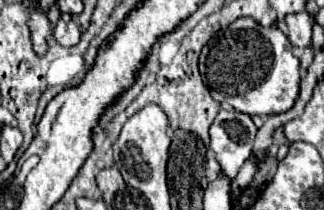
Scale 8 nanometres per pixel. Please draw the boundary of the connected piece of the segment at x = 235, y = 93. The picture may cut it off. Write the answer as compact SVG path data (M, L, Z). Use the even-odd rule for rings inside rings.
M239 18L227 28L219 30L203 48L201 52L201 72L205 76L205 84L211 90L211 96L221 102L229 104L239 112L249 116L253 114L283 114L293 108L299 96L299 60L293 56L293 46L287 36L277 26L261 26L251 18Z

